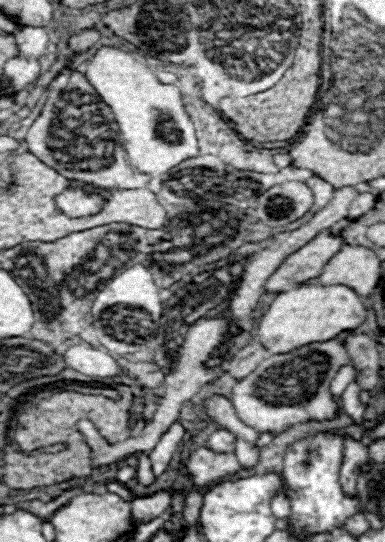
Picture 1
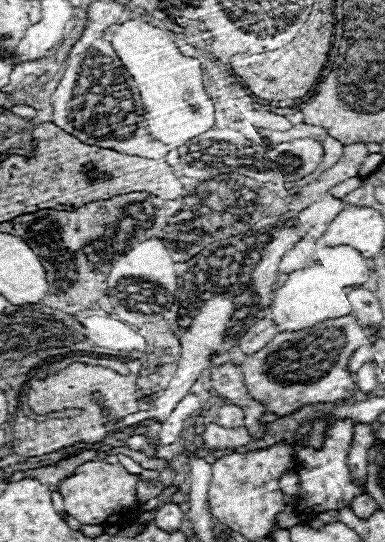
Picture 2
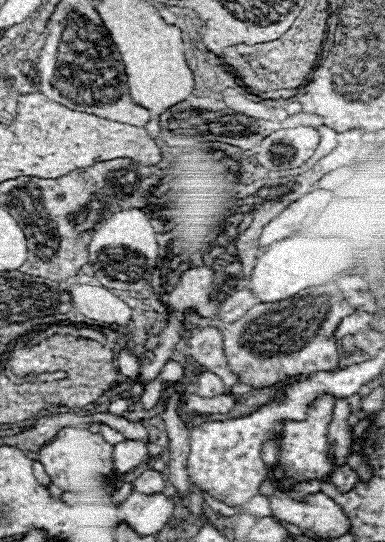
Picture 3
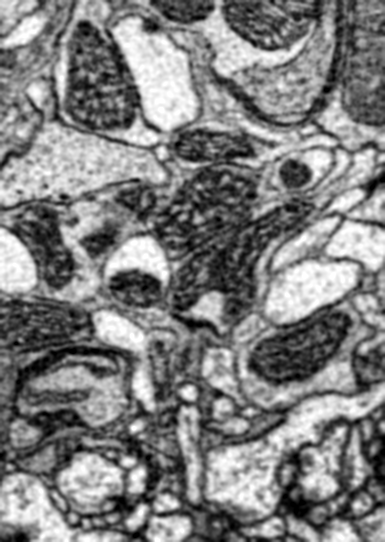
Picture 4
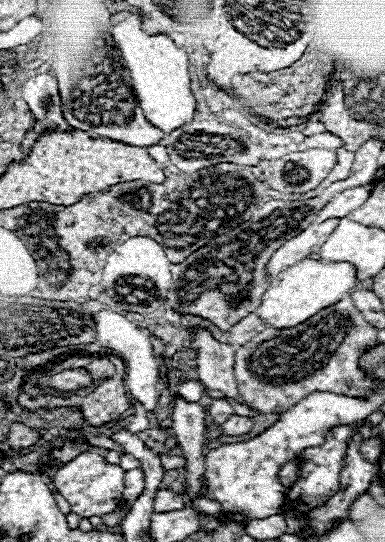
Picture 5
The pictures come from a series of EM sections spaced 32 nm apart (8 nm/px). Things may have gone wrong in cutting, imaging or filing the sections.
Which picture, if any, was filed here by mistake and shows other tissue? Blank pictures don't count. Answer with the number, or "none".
none

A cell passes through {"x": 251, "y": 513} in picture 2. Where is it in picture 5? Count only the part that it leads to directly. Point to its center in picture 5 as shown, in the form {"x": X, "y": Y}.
{"x": 244, "y": 478}

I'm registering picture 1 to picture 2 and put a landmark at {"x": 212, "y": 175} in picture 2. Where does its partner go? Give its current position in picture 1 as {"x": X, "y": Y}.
{"x": 193, "y": 202}

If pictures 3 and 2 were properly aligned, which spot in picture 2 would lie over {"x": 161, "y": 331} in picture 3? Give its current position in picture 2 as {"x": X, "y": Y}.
{"x": 180, "y": 364}

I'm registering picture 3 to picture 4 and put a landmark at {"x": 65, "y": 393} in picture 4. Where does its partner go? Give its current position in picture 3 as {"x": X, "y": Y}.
{"x": 51, "y": 369}

